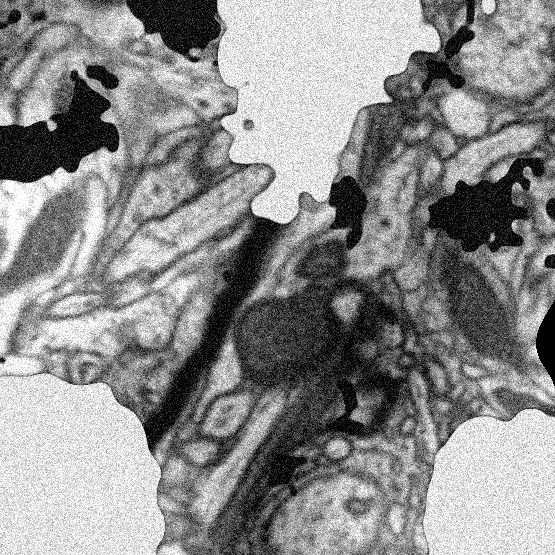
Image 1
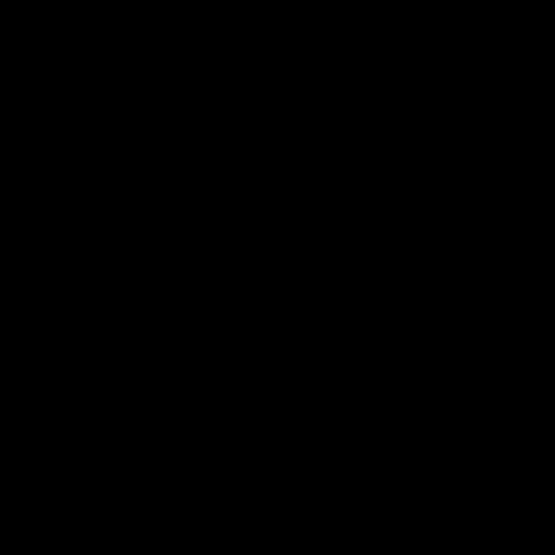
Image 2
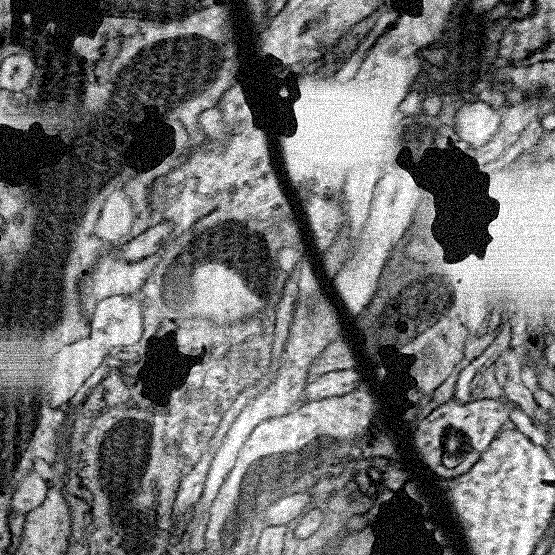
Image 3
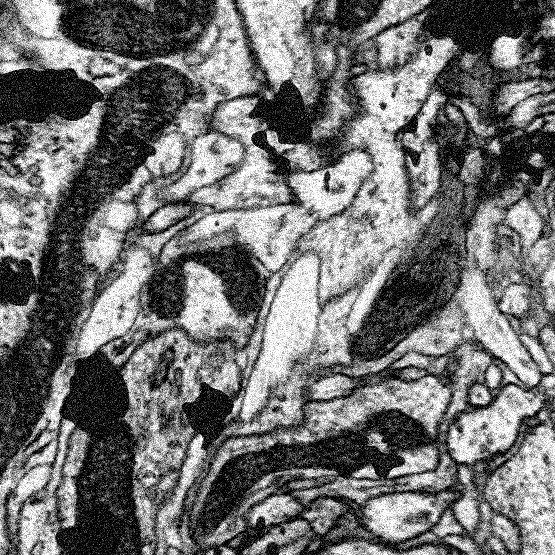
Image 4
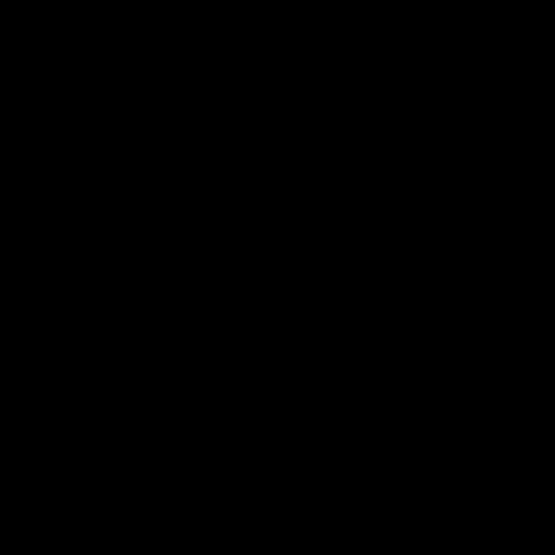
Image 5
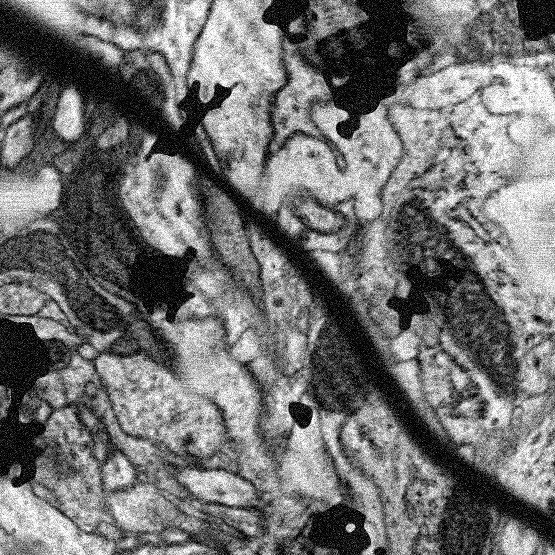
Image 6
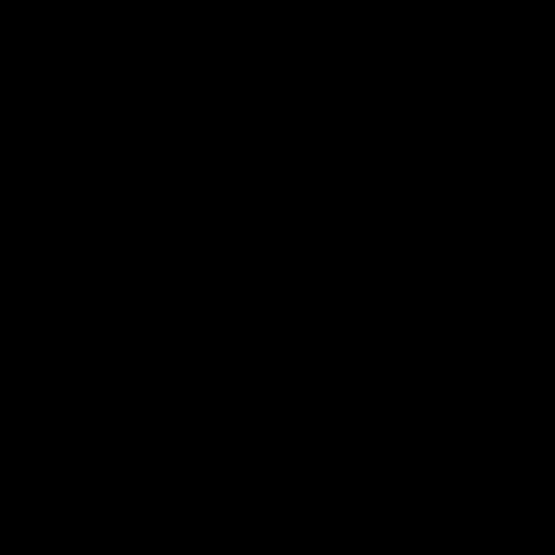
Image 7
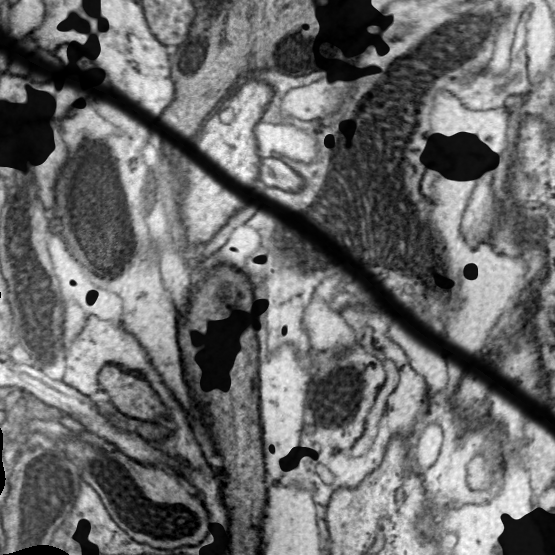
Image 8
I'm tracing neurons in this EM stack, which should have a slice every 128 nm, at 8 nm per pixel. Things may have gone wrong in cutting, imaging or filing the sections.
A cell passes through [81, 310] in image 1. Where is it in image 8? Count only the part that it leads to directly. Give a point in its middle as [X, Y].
[275, 173]

